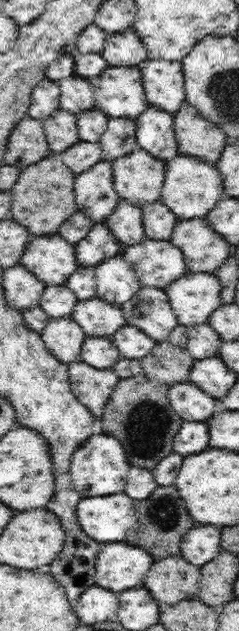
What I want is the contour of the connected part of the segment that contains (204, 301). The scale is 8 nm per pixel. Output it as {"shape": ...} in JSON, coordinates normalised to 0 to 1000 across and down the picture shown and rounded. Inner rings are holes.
{"shape":[[[778,429],[686,461],[745,513],[782,520],[866,510],[887,491],[925,482],[916,445],[879,433]]]}

